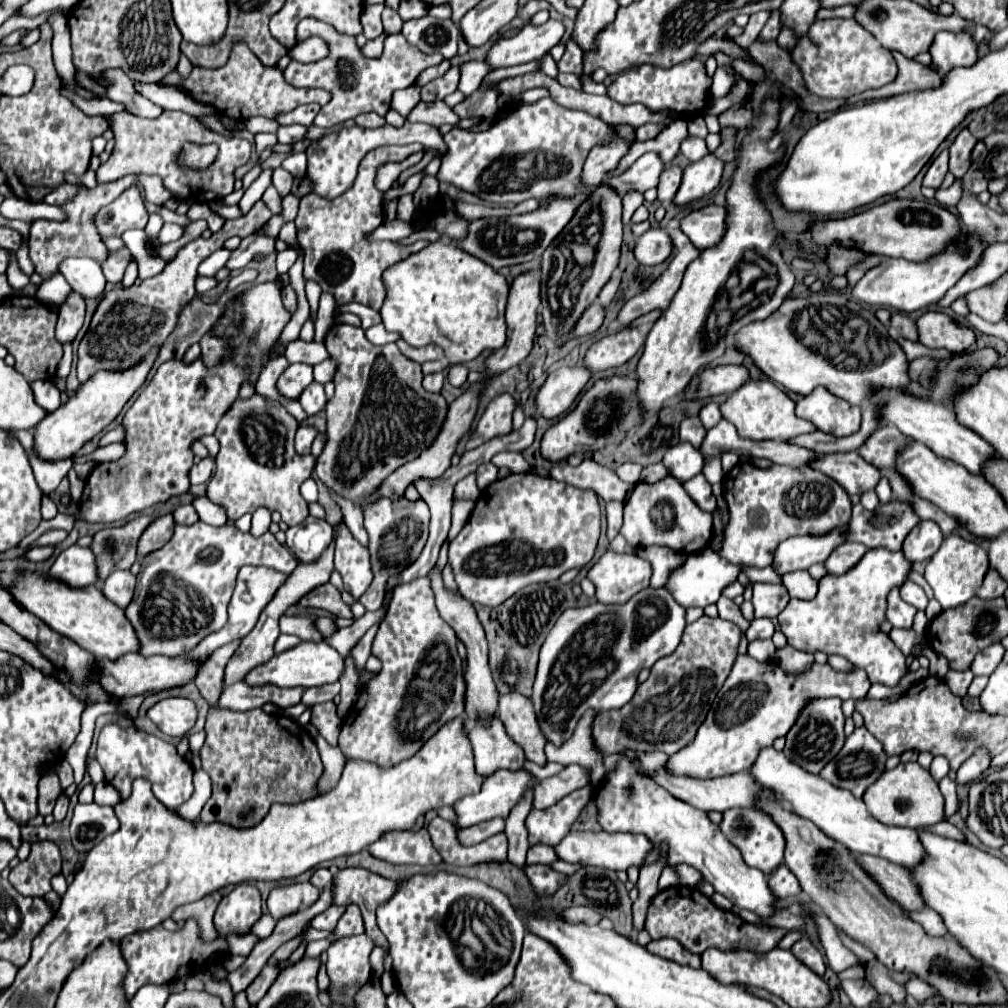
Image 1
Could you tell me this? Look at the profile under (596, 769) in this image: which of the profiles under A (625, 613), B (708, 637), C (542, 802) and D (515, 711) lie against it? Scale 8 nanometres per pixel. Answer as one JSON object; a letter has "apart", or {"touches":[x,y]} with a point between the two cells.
{"A":{"touches":[574,728]},"B":{"touches":[593,737]},"C":{"touches":[582,767]},"D":{"touches":[544,751]}}

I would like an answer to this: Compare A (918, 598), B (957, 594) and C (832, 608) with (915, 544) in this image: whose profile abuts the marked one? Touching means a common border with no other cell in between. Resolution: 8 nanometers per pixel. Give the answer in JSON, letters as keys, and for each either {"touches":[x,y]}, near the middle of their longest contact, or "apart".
{"A":"apart","B":{"touches":[936,550]},"C":{"touches":[905,557]}}

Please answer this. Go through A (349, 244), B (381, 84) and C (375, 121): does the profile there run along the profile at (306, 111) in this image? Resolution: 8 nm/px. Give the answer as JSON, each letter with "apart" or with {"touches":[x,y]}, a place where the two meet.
{"A":"apart","B":{"touches":[316,114]},"C":"apart"}

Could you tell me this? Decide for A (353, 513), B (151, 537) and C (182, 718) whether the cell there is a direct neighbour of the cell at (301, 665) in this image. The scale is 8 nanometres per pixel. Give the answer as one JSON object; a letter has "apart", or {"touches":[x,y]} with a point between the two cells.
{"A":"apart","B":"apart","C":"apart"}

